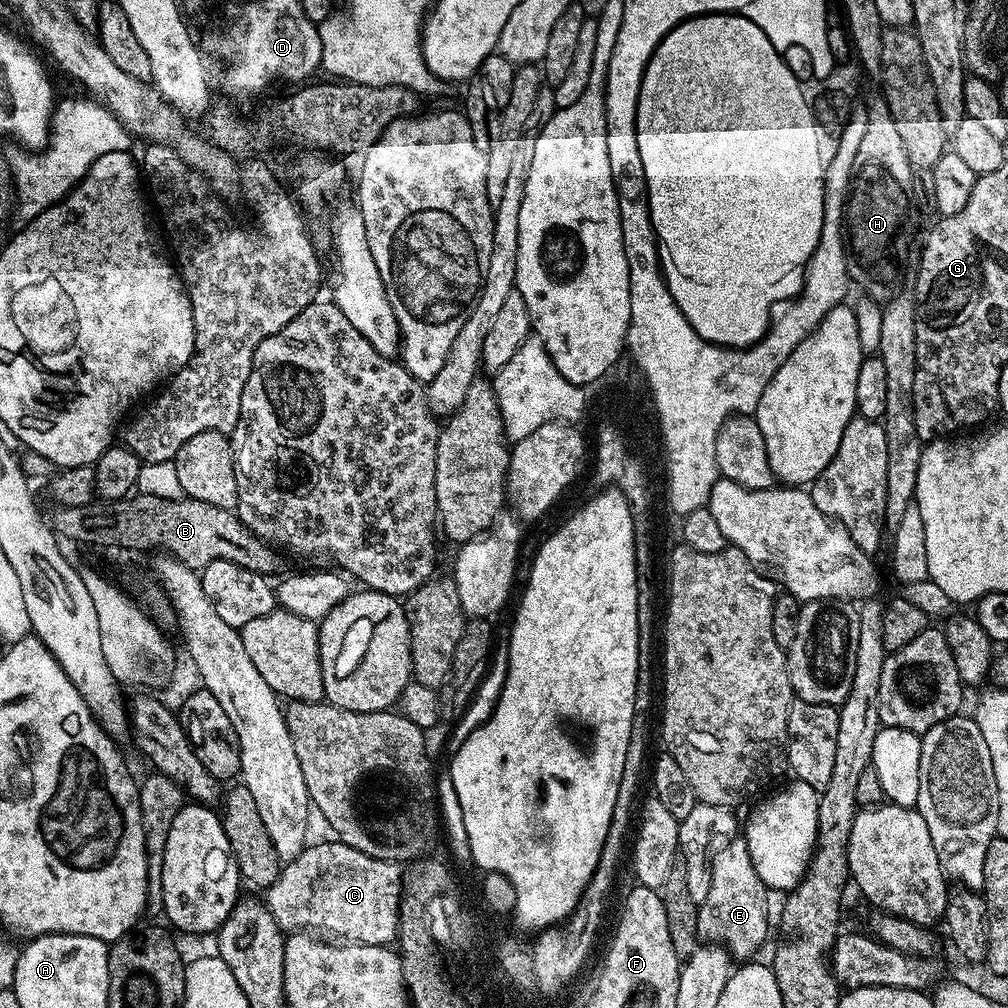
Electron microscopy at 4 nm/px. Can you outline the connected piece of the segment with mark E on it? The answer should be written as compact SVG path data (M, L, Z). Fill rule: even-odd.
M743 838L729 840L727 846L712 860L710 894L706 902L698 905L698 930L705 941L721 945L728 949L728 955L740 962L748 962L769 939L768 936L768 896L770 889L758 878L754 862L750 862L750 850Z

